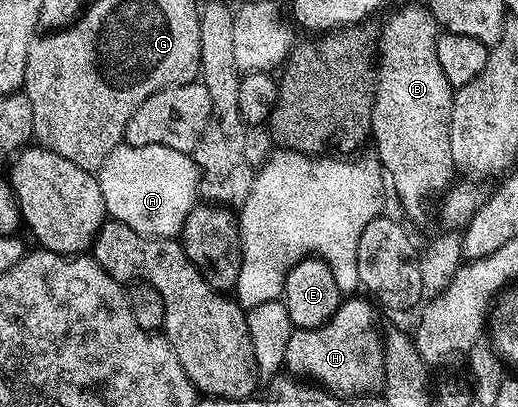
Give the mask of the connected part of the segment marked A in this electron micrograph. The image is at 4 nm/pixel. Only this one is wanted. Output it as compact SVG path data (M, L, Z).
M124 141L104 157L101 167L97 168L100 193L104 193L104 205L109 218L136 229L136 233L149 239L172 239L181 236L182 226L199 202L198 167L194 164L193 154L180 149L168 149L168 145L128 145Z

